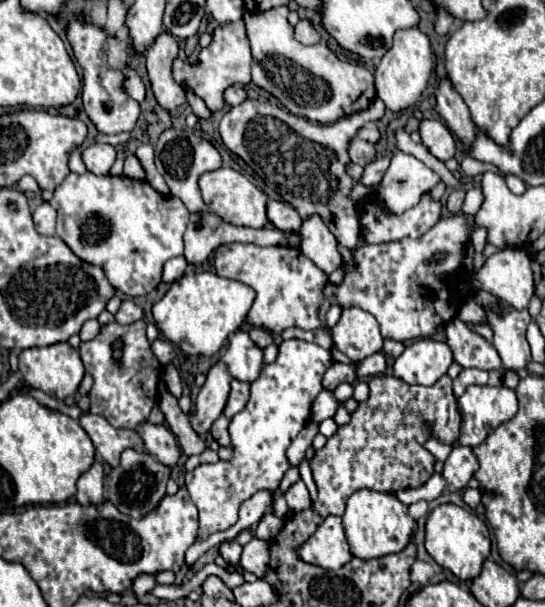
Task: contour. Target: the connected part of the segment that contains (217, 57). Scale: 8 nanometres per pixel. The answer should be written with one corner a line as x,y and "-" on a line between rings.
243,19
235,23
225,23
219,25
213,31
213,43
207,49
201,49
199,53
199,63
191,65
189,61
175,59
173,63
173,75
177,83
187,83
187,87
199,95
205,105
211,111
219,111
225,107
223,101
223,91
231,85
247,85
251,81
251,51
249,51
249,41
245,35
245,23

